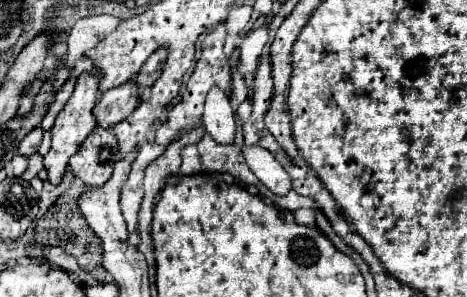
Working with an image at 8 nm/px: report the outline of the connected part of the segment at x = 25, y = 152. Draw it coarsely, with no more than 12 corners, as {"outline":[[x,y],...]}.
{"outline":[[42,128],[34,130],[20,142],[18,152],[32,156],[42,142]]}

